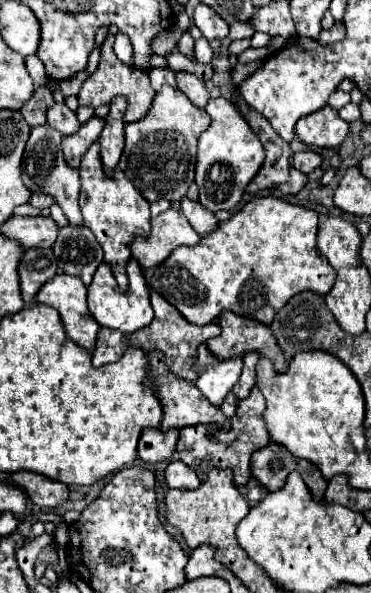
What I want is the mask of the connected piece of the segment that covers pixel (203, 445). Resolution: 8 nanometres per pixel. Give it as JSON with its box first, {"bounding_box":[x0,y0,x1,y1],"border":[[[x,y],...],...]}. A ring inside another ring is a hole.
{"bounding_box":[177,387,269,487],"border":[[[257,387],[251,389],[249,397],[237,403],[237,411],[231,417],[231,431],[225,433],[221,425],[193,425],[189,429],[179,431],[179,441],[177,441],[177,453],[183,463],[199,471],[199,477],[205,481],[209,467],[221,467],[233,469],[233,481],[237,487],[245,485],[251,477],[251,455],[257,449],[263,449],[269,443],[269,435],[265,429],[263,421],[263,411],[265,411],[265,401],[263,395],[259,393]]]}

